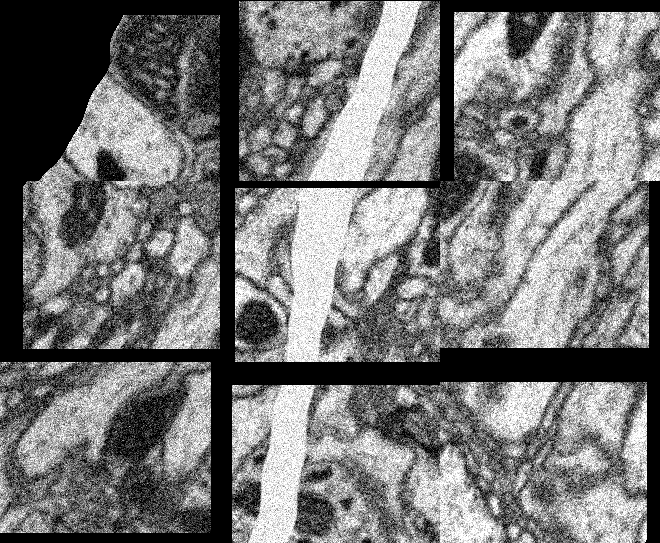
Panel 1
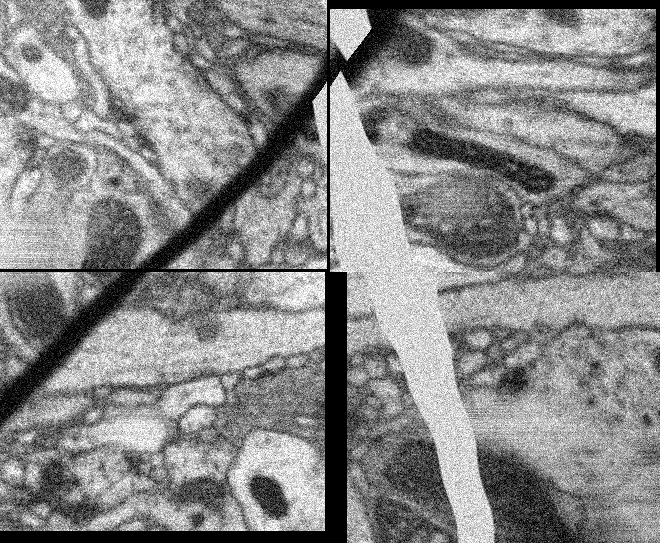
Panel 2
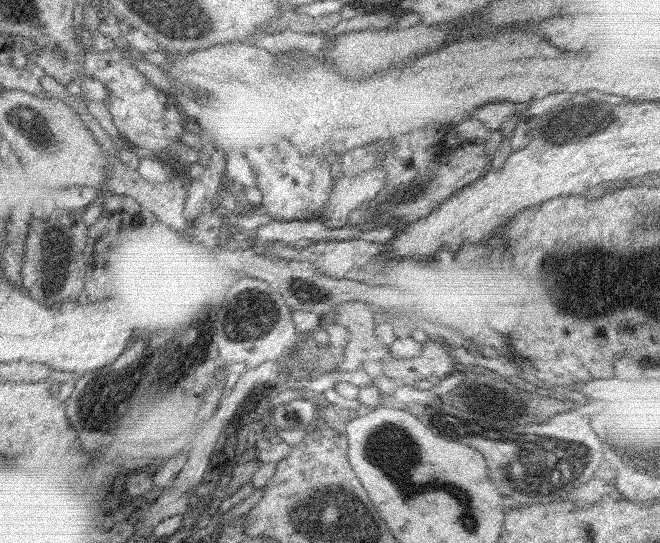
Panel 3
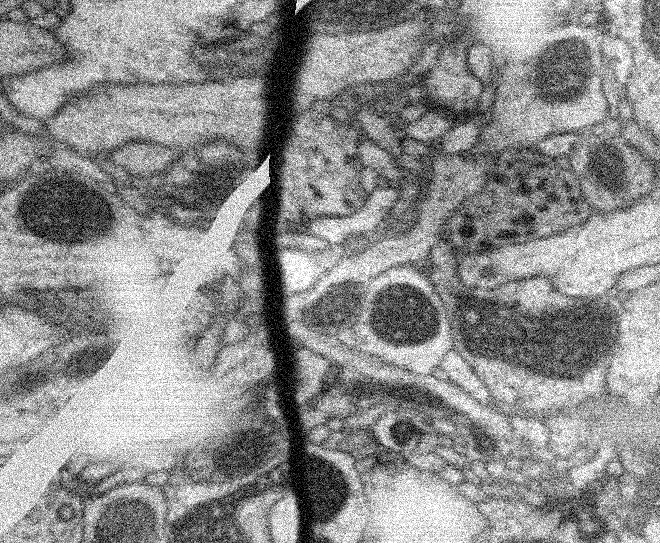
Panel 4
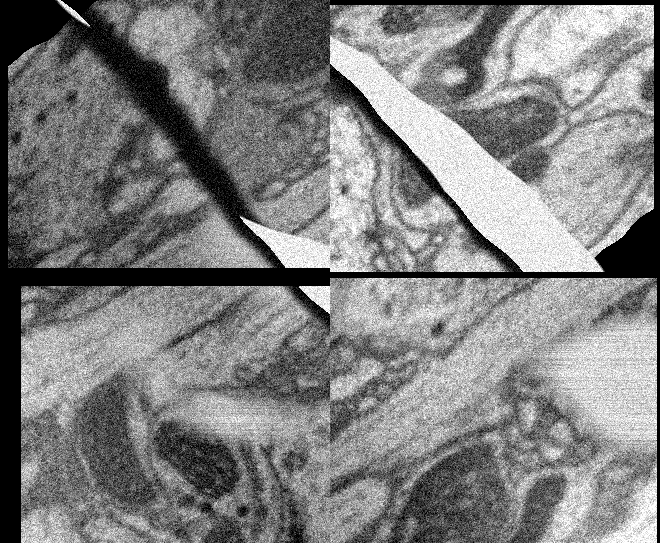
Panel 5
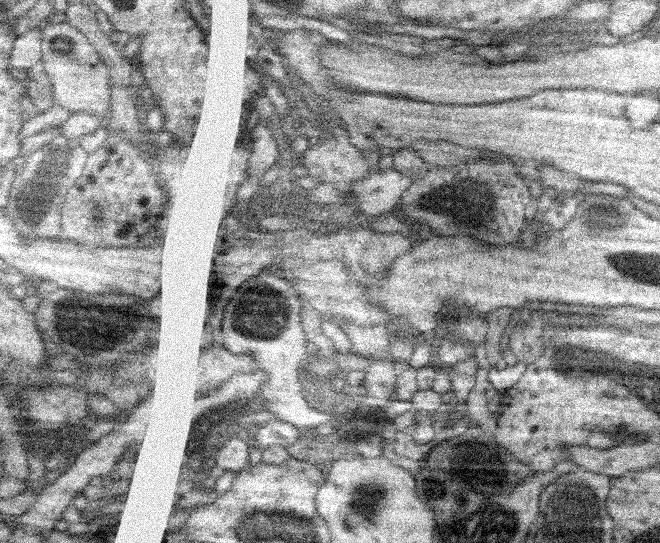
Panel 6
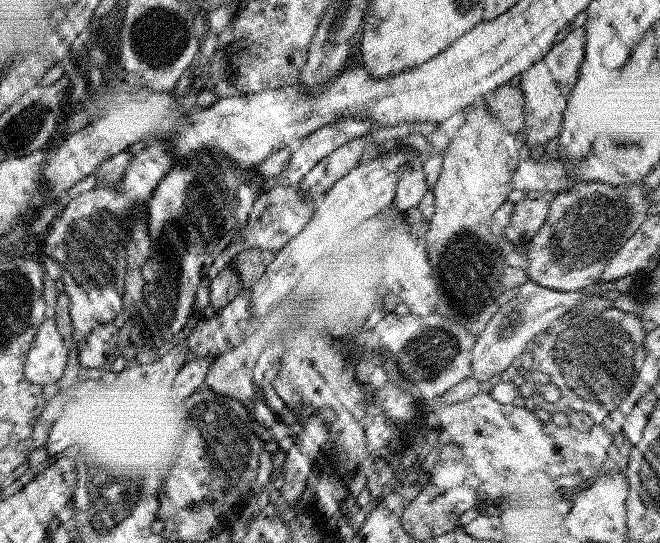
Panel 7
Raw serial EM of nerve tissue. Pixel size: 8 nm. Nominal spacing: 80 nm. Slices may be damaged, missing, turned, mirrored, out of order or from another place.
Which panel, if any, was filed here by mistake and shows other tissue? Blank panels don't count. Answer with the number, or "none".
7

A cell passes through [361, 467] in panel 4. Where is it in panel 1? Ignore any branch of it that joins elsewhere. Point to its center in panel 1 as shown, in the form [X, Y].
[82, 216]

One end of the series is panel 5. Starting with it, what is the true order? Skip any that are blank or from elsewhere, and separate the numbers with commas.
5, 2, 1, 6, 3, 4

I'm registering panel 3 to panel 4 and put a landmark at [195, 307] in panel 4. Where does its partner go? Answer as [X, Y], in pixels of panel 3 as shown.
[498, 237]

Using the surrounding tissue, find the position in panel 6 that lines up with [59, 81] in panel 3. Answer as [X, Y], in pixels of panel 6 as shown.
[115, 21]

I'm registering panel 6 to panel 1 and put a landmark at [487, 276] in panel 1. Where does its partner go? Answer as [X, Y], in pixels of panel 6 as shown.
[417, 130]

